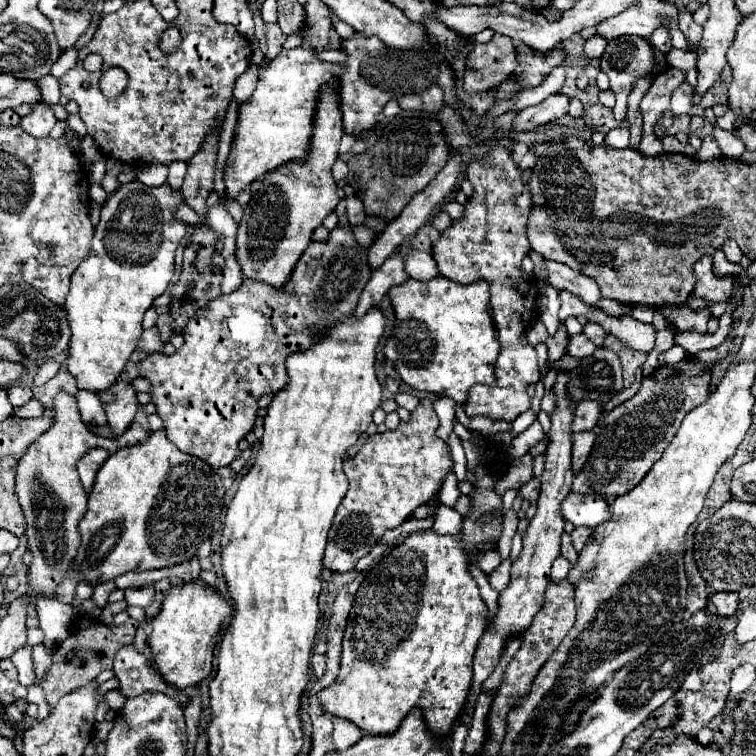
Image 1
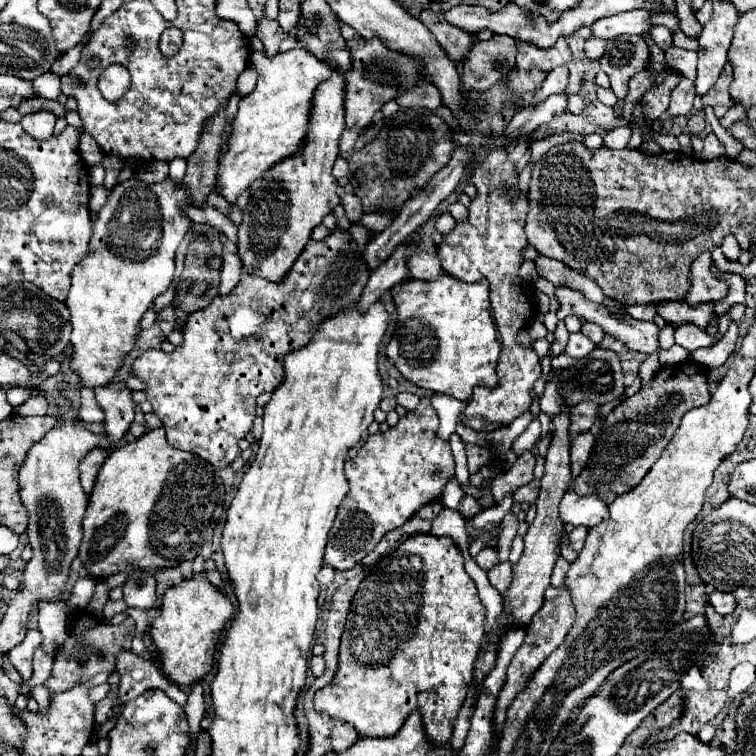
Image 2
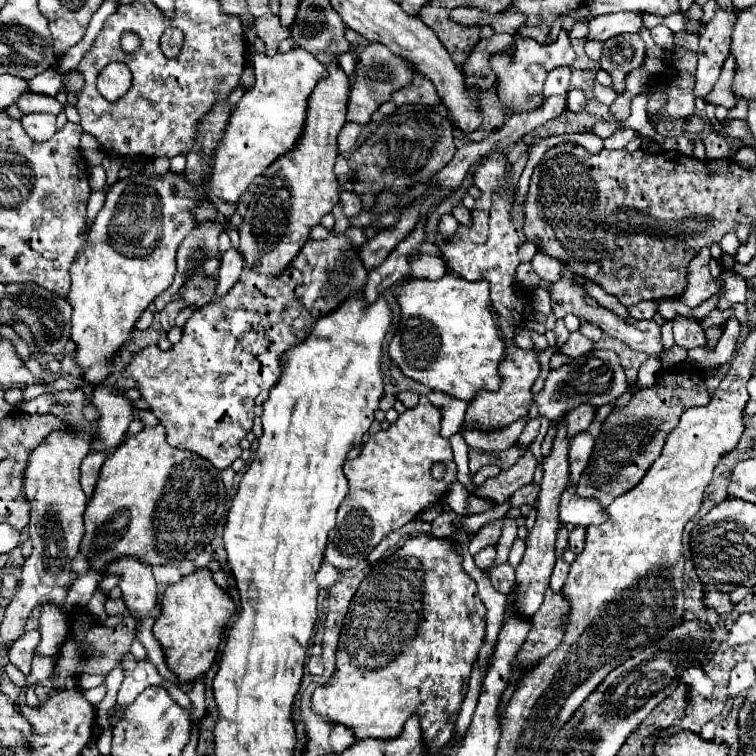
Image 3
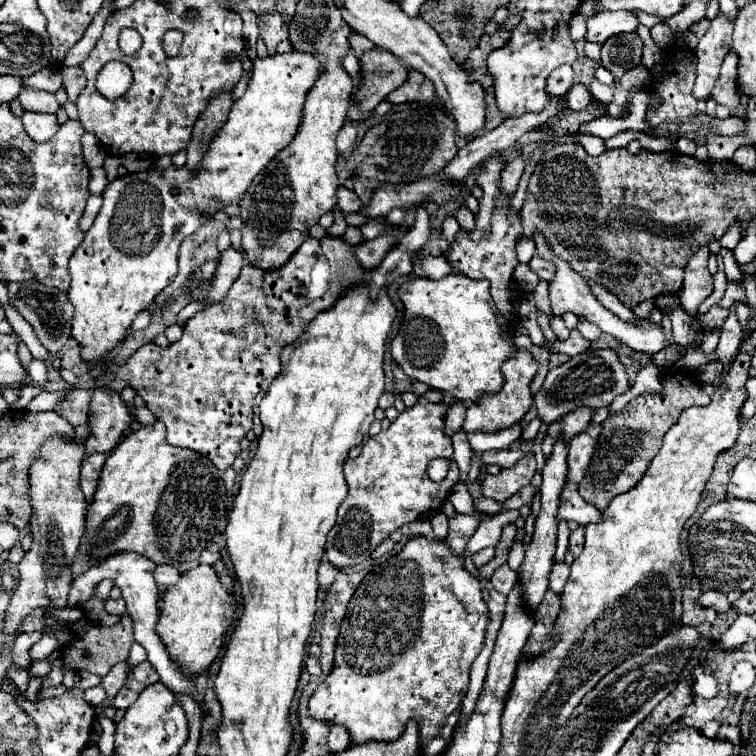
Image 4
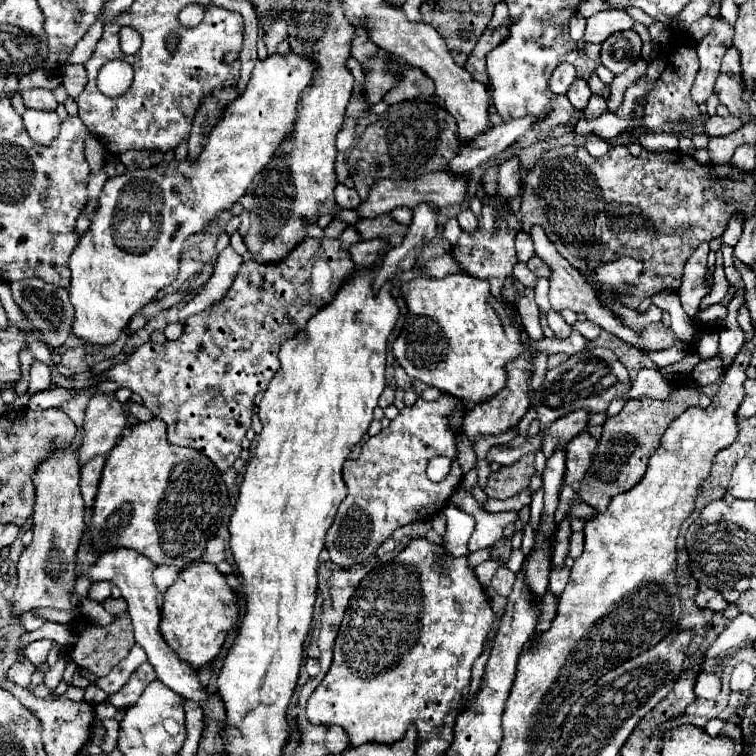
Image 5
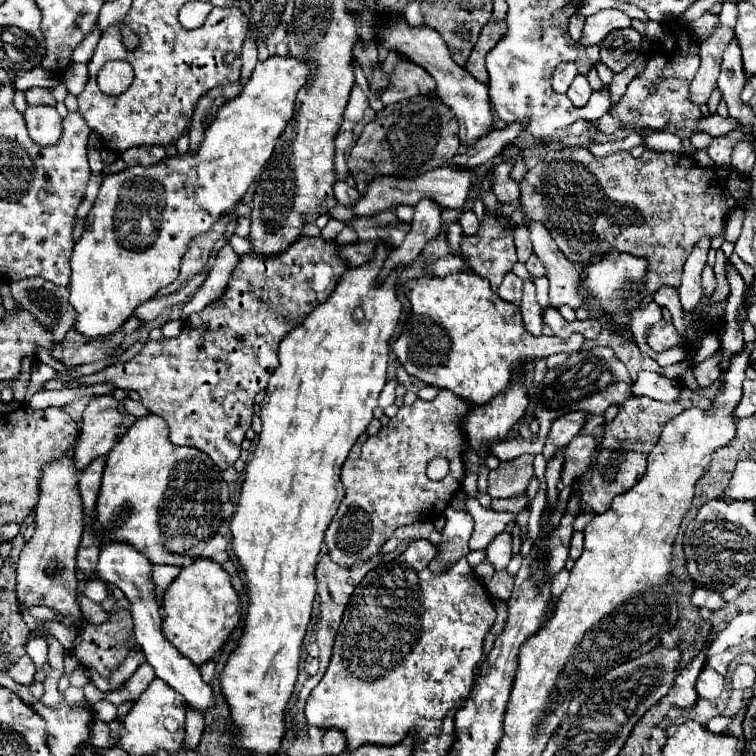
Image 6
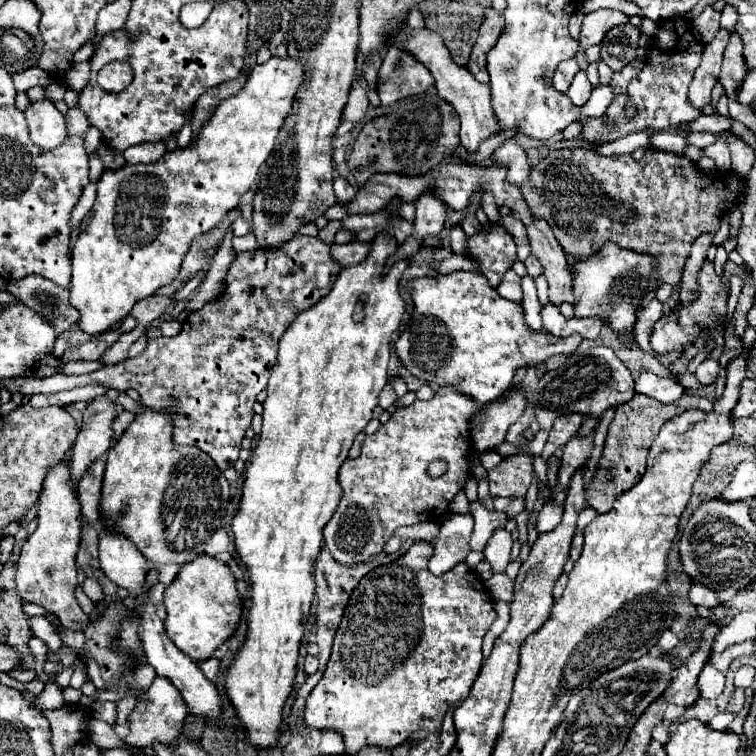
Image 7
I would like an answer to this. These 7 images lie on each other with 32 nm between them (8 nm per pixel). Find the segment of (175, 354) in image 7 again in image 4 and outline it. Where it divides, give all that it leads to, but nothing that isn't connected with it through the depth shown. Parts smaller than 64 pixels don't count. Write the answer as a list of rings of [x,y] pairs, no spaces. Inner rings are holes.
[[[328,236],[322,238],[322,240],[306,238],[306,242],[296,250],[296,254],[290,256],[288,264],[276,268],[276,272],[264,272],[262,268],[256,268],[254,264],[242,266],[242,272],[240,272],[238,280],[232,284],[228,296],[226,296],[222,302],[210,304],[210,306],[204,308],[202,312],[194,314],[194,316],[184,324],[184,334],[182,334],[182,338],[180,338],[178,342],[172,342],[168,348],[162,348],[162,346],[158,346],[158,344],[154,344],[154,342],[144,344],[140,350],[134,352],[134,356],[128,358],[128,362],[124,362],[124,364],[114,372],[114,378],[116,378],[116,380],[124,380],[130,388],[134,388],[136,394],[140,394],[140,396],[144,398],[146,408],[150,408],[150,410],[154,412],[154,416],[166,424],[166,428],[168,428],[168,442],[170,442],[172,446],[182,446],[182,448],[196,450],[196,452],[204,454],[218,470],[226,470],[226,468],[230,468],[232,462],[240,456],[240,440],[242,440],[242,438],[246,436],[246,432],[252,428],[252,404],[254,404],[254,396],[256,396],[260,390],[268,390],[270,382],[272,382],[272,380],[276,378],[276,374],[280,372],[280,358],[278,358],[278,356],[280,356],[280,350],[282,350],[286,344],[292,344],[294,340],[298,340],[300,334],[306,330],[308,322],[310,322],[318,312],[328,310],[352,284],[356,284],[356,282],[360,282],[360,280],[364,280],[364,268],[354,260],[352,248],[350,248],[348,244],[344,244],[342,238],[328,238]],[[318,262],[328,264],[328,272],[330,272],[328,288],[326,288],[326,292],[318,294],[316,298],[308,298],[308,294],[310,294],[310,284],[312,284],[312,270],[314,270],[314,266],[316,266]]]

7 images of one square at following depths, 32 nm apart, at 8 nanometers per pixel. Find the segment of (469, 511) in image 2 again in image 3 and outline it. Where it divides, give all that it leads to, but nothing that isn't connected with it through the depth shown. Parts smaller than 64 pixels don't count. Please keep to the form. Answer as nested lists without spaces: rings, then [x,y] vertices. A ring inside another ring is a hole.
[[[470,496],[468,508],[470,508],[472,514],[480,514],[480,512],[486,512],[486,510],[494,510],[496,508],[496,502],[490,502],[490,500],[478,498],[478,496]]]

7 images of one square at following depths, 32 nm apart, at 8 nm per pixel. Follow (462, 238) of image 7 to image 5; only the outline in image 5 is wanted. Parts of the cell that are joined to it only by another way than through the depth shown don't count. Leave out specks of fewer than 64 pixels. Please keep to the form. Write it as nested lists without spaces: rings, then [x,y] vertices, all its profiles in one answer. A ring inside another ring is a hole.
[[[458,220],[446,222],[446,226],[444,226],[444,238],[448,240],[450,248],[456,246],[456,240],[460,238],[460,224],[458,224]]]

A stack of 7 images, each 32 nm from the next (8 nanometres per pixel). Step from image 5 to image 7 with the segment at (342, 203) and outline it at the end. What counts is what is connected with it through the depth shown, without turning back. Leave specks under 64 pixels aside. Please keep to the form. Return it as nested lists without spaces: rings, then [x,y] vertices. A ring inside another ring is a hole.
[[[336,176],[336,178],[334,178],[334,192],[336,192],[336,198],[338,198],[340,202],[348,202],[348,200],[354,198],[356,188],[350,186],[342,176]]]

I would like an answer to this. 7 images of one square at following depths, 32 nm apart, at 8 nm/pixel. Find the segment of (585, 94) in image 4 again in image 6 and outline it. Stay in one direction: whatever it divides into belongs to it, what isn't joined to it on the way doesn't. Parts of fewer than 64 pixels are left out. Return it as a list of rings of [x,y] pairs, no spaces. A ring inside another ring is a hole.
[[[578,74],[566,94],[568,94],[568,98],[572,100],[574,106],[584,106],[588,102],[590,94],[592,94],[592,88],[588,84],[588,78],[584,74]]]

